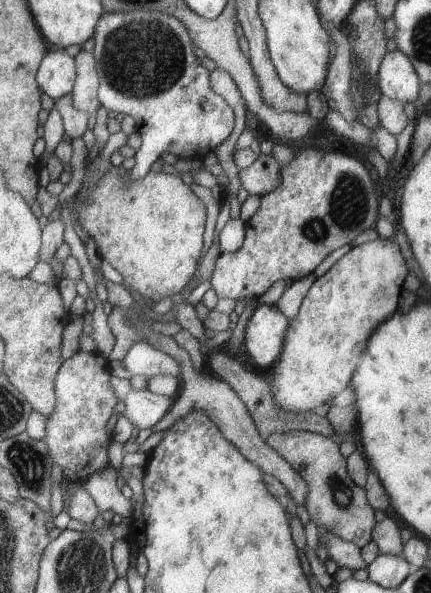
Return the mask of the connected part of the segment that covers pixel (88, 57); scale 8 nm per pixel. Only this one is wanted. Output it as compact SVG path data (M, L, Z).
M82 50L76 57L78 77L74 88L74 105L79 110L90 114L91 124L97 119L96 115L99 106L103 105L99 98L100 72L97 70L97 59L94 51Z

